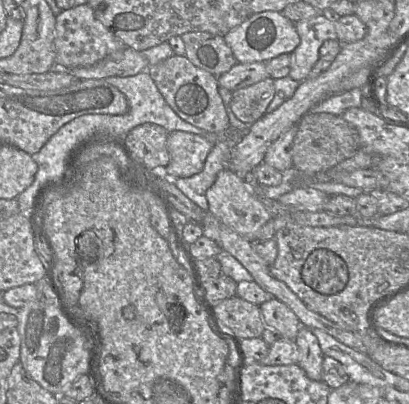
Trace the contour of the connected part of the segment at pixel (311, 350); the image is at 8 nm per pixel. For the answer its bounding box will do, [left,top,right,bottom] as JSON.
[295,326,325,380]

